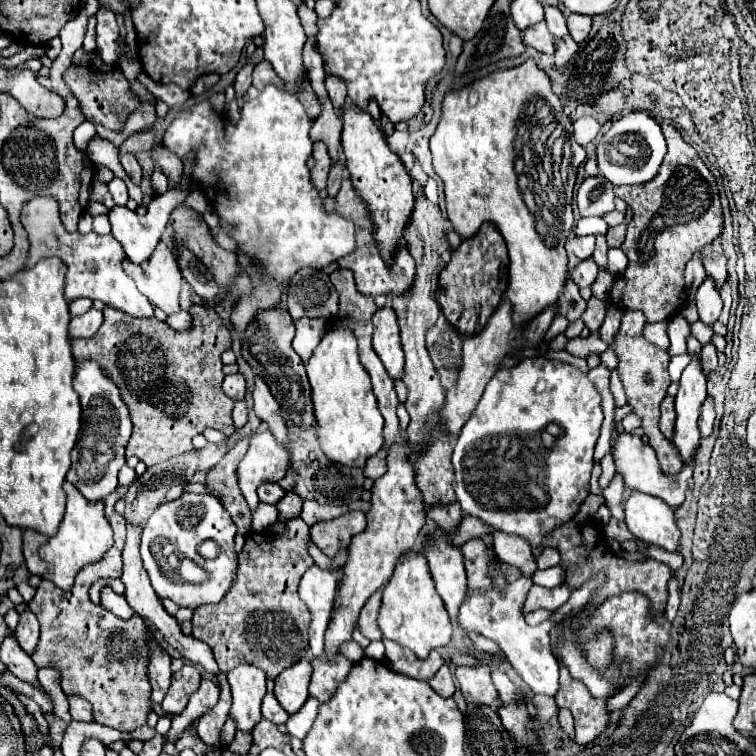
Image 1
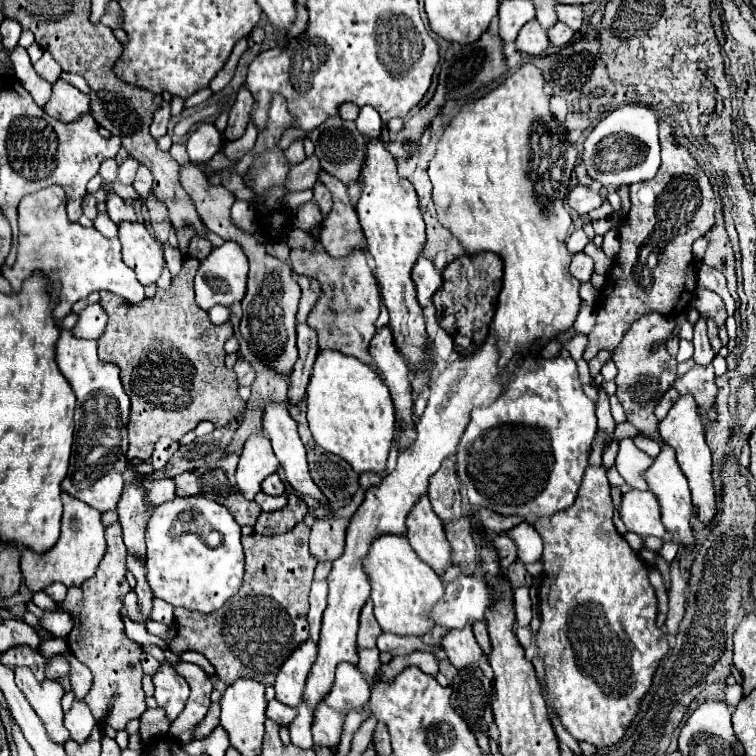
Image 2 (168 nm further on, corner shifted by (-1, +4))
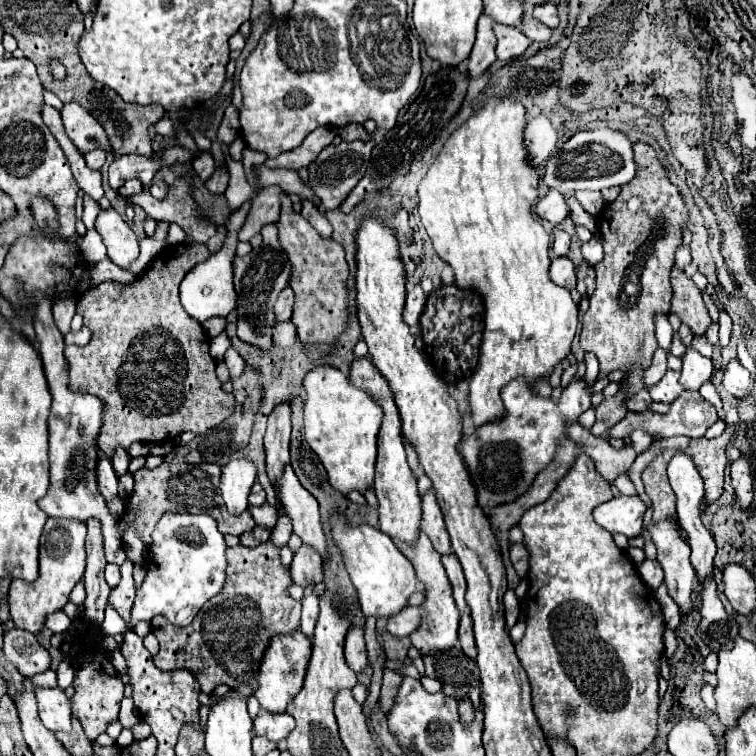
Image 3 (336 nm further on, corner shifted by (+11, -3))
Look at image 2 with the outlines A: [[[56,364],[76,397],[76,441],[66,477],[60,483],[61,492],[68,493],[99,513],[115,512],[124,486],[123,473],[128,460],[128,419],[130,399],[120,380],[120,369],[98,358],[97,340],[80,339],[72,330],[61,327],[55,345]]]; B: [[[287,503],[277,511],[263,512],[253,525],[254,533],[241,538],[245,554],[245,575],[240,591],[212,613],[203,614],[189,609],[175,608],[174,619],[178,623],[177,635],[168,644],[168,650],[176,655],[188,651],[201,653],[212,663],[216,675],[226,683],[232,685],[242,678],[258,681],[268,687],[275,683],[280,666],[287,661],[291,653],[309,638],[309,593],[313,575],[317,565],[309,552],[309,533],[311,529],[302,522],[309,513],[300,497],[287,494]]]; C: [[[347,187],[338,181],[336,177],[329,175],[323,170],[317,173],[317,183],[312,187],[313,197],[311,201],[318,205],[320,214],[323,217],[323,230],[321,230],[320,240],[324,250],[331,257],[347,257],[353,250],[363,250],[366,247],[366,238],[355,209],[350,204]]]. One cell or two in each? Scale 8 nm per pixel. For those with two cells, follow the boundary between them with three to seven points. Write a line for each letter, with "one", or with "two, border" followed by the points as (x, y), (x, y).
A: one
B: two, border (301, 522), (298, 522), (286, 532), (278, 534), (264, 535), (254, 532)
C: two, border (317, 182), (320, 182), (327, 189), (332, 202), (328, 214), (323, 218)

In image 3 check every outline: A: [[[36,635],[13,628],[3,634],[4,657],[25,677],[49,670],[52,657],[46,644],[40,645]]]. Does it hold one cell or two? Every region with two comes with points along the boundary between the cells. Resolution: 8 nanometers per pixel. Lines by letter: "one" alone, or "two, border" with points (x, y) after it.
A: one

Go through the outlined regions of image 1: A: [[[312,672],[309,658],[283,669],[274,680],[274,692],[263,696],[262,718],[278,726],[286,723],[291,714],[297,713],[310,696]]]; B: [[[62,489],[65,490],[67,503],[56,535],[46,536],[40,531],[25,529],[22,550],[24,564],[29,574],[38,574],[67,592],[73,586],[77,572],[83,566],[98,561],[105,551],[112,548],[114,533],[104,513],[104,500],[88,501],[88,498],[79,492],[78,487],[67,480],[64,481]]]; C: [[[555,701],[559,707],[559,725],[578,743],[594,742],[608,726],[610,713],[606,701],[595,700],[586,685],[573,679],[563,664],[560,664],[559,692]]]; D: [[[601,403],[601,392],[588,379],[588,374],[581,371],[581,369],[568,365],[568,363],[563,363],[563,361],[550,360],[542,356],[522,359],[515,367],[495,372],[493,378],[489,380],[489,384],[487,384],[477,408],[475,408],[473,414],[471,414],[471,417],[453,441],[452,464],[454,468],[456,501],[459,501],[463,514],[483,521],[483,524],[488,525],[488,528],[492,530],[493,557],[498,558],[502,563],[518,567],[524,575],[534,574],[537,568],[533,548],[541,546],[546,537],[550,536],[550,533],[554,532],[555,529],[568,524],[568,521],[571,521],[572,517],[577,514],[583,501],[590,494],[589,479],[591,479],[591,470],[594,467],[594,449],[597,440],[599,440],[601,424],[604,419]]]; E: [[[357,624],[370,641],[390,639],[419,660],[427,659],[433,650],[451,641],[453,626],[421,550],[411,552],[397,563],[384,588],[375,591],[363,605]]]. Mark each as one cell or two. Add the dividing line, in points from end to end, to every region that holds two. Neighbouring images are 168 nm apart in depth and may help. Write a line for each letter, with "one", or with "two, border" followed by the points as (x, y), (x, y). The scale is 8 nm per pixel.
A: two, border (274, 692), (276, 700), (289, 715)
B: one
C: two, border (559, 708), (565, 707), (572, 714), (574, 738)
D: two, border (492, 530), (501, 530), (520, 536), (532, 548)
E: two, border (383, 588), (381, 591), (381, 604), (377, 615), (378, 628), (383, 637)

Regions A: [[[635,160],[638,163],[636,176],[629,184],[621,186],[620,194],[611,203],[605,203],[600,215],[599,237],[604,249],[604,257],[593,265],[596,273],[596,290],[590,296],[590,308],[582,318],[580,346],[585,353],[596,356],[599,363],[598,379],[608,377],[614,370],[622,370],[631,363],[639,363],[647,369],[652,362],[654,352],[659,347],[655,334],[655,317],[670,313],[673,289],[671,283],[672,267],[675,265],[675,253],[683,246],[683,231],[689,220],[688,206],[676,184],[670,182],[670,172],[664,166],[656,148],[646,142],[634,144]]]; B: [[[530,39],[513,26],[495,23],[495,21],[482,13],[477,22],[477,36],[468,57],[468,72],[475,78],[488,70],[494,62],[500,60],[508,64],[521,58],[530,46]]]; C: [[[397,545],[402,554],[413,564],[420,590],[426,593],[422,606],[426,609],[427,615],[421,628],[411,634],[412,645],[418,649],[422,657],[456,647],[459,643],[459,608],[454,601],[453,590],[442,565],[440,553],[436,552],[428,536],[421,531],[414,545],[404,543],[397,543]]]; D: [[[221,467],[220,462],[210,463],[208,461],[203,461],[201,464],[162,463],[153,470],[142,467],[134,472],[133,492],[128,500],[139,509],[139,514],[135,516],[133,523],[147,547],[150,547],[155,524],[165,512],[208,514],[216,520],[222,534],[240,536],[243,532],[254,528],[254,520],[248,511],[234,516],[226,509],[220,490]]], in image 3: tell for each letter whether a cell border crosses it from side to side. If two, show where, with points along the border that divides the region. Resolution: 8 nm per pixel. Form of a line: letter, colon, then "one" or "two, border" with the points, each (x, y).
A: one
B: two, border (495, 23), (492, 30), (496, 39), (495, 55), (497, 58)
C: one
D: one

